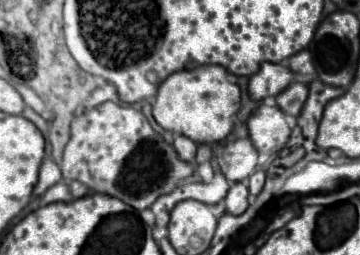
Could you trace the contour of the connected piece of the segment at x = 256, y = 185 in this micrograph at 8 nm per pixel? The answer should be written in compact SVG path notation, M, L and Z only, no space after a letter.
M256 170L252 176L250 176L250 184L248 184L248 190L250 190L250 194L260 194L260 190L262 190L262 186L264 186L264 178L266 178L266 174L262 172L262 170Z

